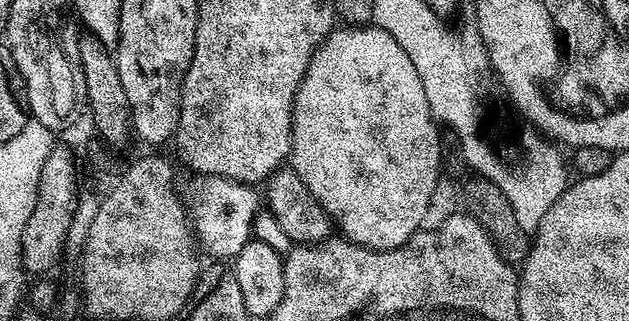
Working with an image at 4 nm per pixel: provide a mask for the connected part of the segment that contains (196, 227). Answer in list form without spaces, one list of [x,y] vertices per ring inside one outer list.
[[[213,174],[195,175],[193,184],[189,186],[187,207],[191,211],[191,233],[198,239],[201,251],[204,249],[212,258],[228,258],[228,260],[236,259],[238,252],[242,252],[242,248],[252,238],[252,220],[258,212],[256,194],[252,190],[255,189],[251,185],[233,182],[230,178]]]

